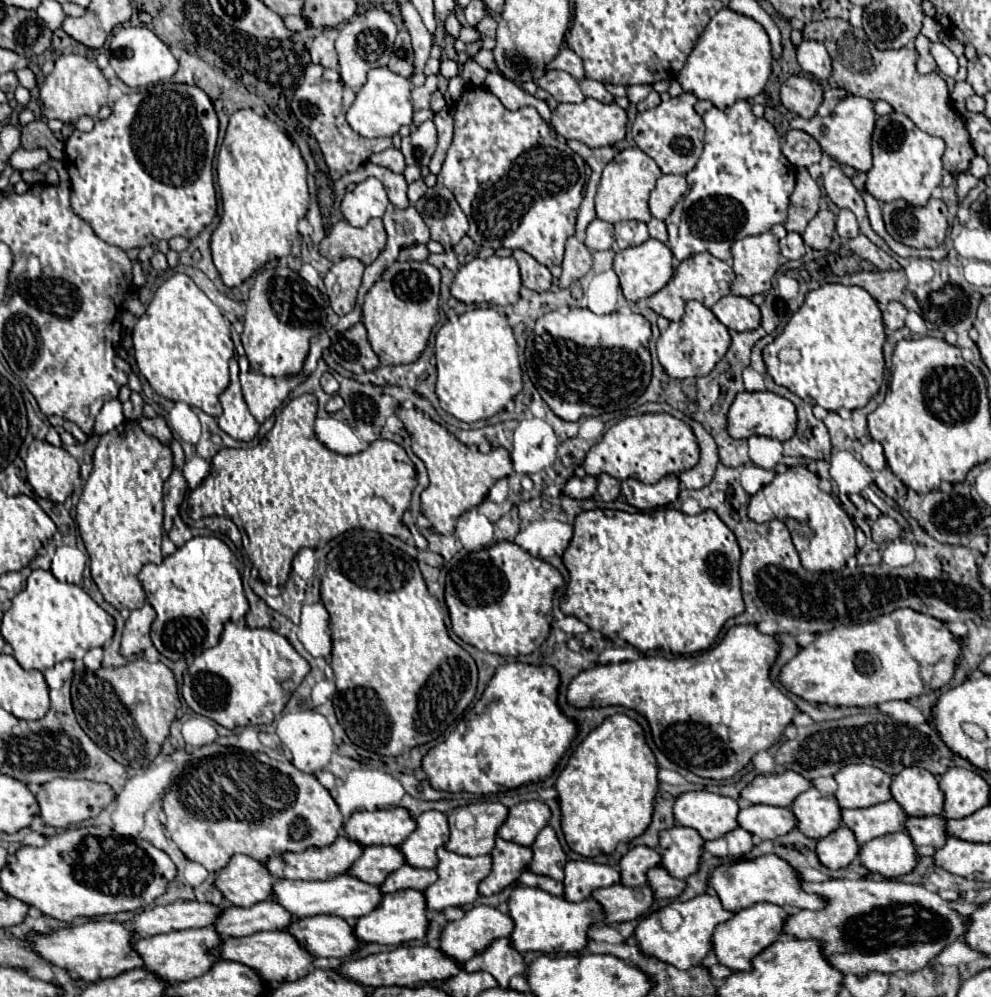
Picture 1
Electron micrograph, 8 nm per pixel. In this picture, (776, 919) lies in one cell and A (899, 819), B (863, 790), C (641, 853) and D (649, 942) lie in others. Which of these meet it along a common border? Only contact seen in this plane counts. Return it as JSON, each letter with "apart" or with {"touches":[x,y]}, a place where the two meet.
{"A":"apart","B":"apart","C":"apart","D":{"touches":[717,927]}}

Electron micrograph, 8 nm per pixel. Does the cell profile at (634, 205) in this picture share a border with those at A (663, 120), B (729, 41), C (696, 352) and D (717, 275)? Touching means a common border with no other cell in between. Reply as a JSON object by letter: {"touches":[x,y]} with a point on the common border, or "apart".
{"A":{"touches":[649,156]},"B":"apart","C":"apart","D":"apart"}

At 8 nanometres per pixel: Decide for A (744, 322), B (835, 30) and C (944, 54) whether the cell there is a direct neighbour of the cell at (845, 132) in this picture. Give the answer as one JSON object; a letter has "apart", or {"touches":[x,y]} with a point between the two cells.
{"A":"apart","B":{"touches":[860,96]},"C":"apart"}

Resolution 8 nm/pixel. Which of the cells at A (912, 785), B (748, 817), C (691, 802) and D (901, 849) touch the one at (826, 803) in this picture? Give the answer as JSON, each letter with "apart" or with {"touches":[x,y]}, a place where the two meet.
{"A":"apart","B":{"touches":[794,816]},"C":"apart","D":"apart"}

